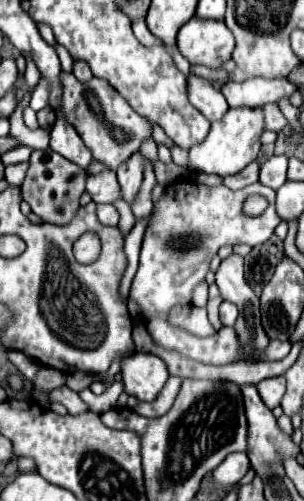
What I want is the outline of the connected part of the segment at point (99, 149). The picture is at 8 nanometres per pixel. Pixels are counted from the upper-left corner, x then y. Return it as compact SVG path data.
M63 73L63 113L67 121L77 129L79 137L93 153L93 159L103 163L107 169L117 171L125 159L129 159L145 137L151 135L151 123L135 113L129 103L103 79L93 77L89 83L81 83L73 73Z

